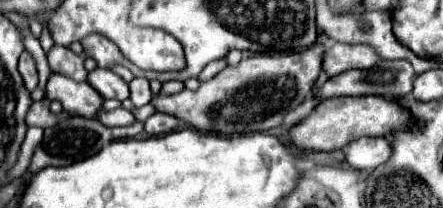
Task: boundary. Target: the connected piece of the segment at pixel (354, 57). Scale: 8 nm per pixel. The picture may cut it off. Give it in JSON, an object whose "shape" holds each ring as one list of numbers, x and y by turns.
{"shape":[[334,43,324,55,324,71,330,77,336,77,348,69,370,69,376,61,378,55,370,45]]}

